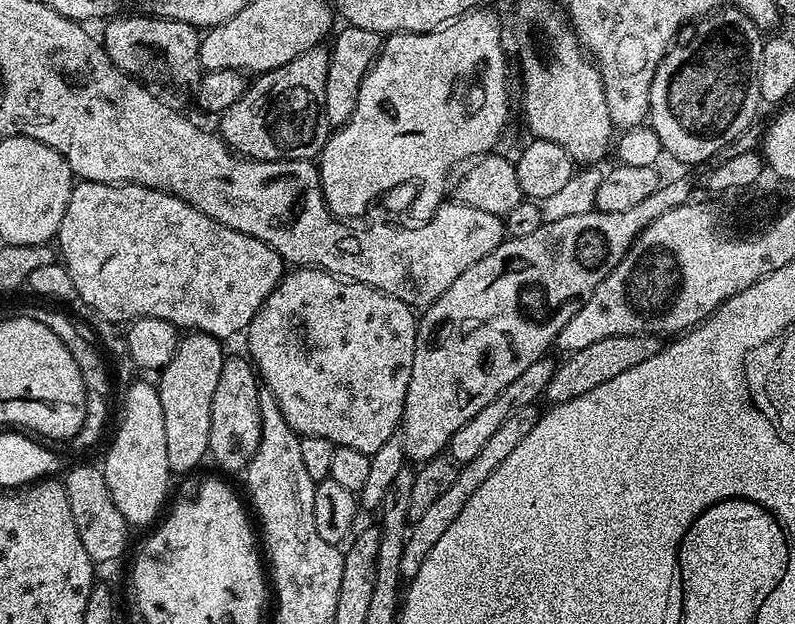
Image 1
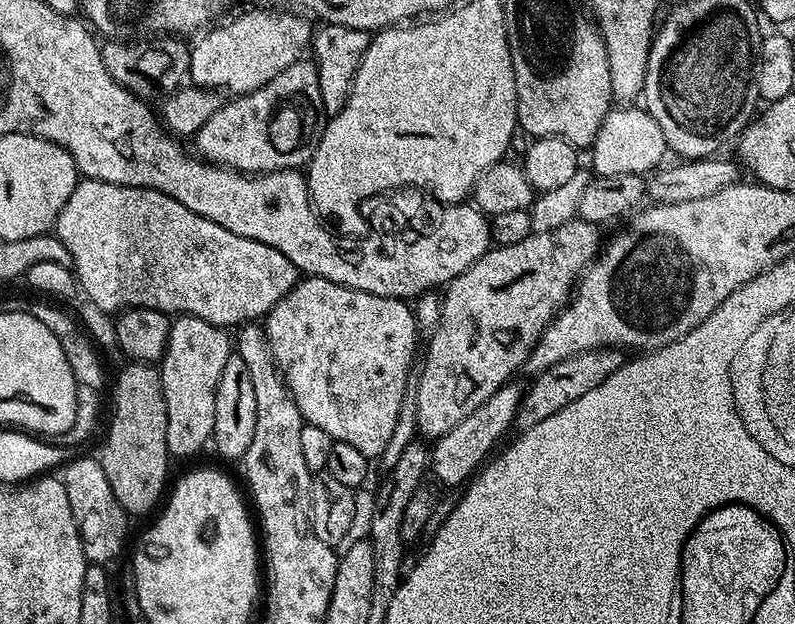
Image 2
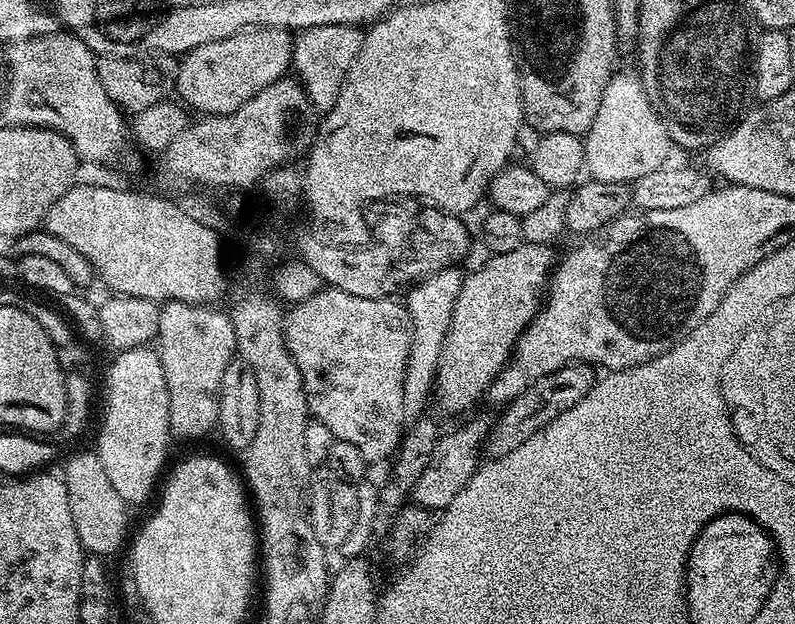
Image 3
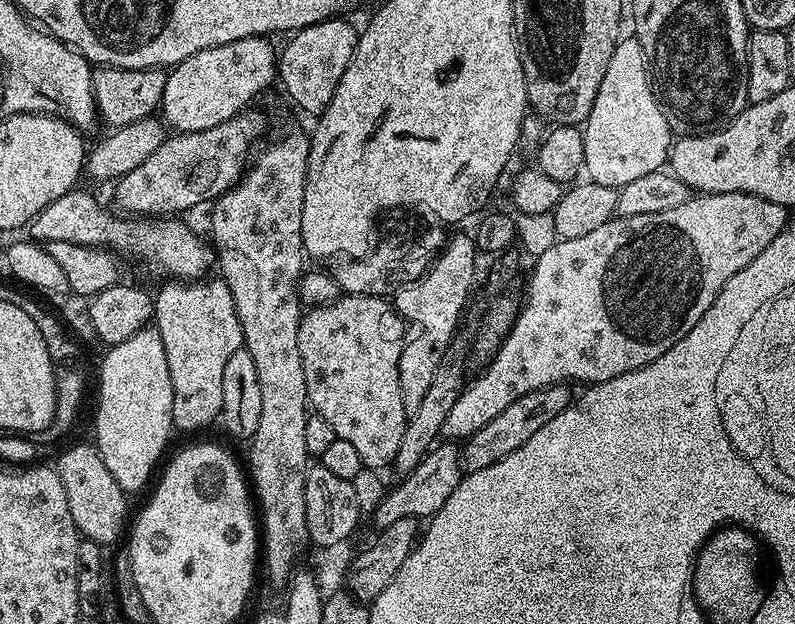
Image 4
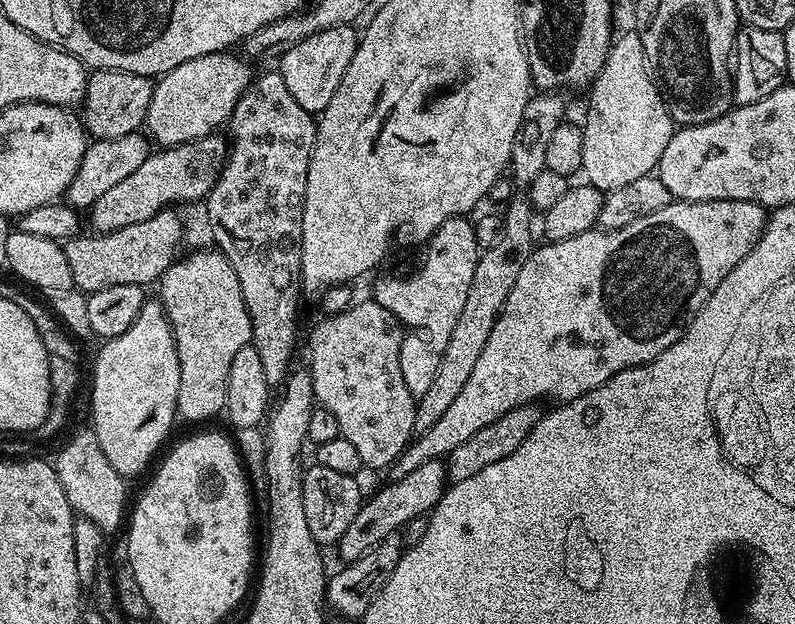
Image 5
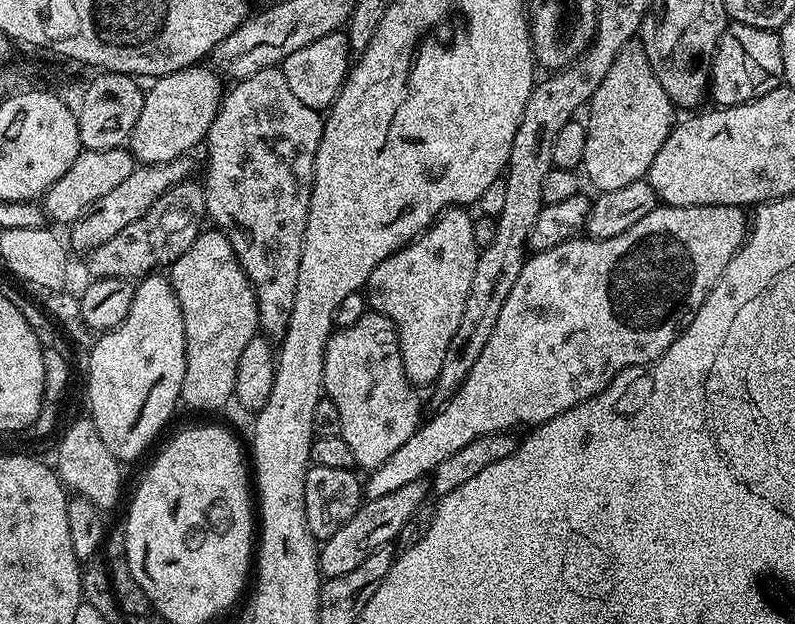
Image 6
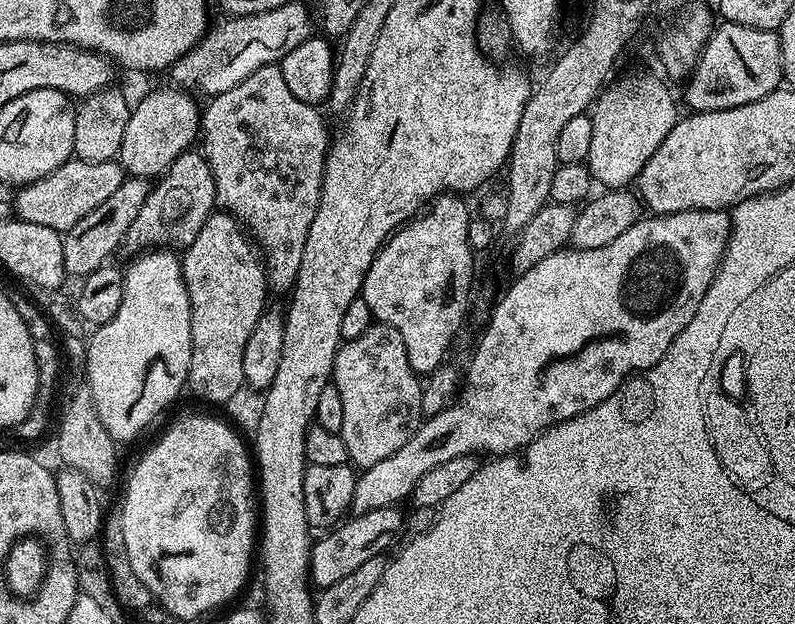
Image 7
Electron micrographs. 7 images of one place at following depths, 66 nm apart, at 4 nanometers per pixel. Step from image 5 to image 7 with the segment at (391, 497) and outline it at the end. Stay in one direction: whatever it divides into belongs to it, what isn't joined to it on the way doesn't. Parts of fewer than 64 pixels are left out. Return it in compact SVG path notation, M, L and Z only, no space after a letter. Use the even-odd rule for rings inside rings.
M399 507L379 508L369 512L358 512L349 515L343 522L335 525L331 530L325 531L324 536L315 541L312 545L310 562L308 563L308 574L311 583L317 589L326 586L334 586L334 582L346 578L362 562L366 562L371 556L381 555L392 544L392 539L400 532L404 524L404 516L400 513Z

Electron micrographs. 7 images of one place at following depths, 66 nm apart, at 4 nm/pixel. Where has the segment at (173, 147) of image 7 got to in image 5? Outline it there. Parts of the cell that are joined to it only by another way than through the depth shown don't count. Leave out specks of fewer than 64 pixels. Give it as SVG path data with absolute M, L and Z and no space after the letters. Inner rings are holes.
M215 52L204 55L202 58L192 58L174 70L167 72L153 85L150 108L144 126L147 135L159 147L172 147L185 144L188 141L201 140L203 137L213 135L223 123L231 119L234 106L238 98L249 88L254 79L254 71L250 65L232 55L232 52Z

